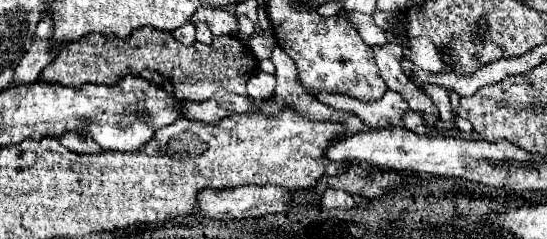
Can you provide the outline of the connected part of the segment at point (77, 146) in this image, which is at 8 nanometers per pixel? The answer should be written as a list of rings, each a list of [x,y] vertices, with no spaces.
[[[63,133],[59,137],[59,141],[67,149],[78,154],[93,154],[97,152],[97,147],[100,147],[90,137],[80,136],[76,133]]]

